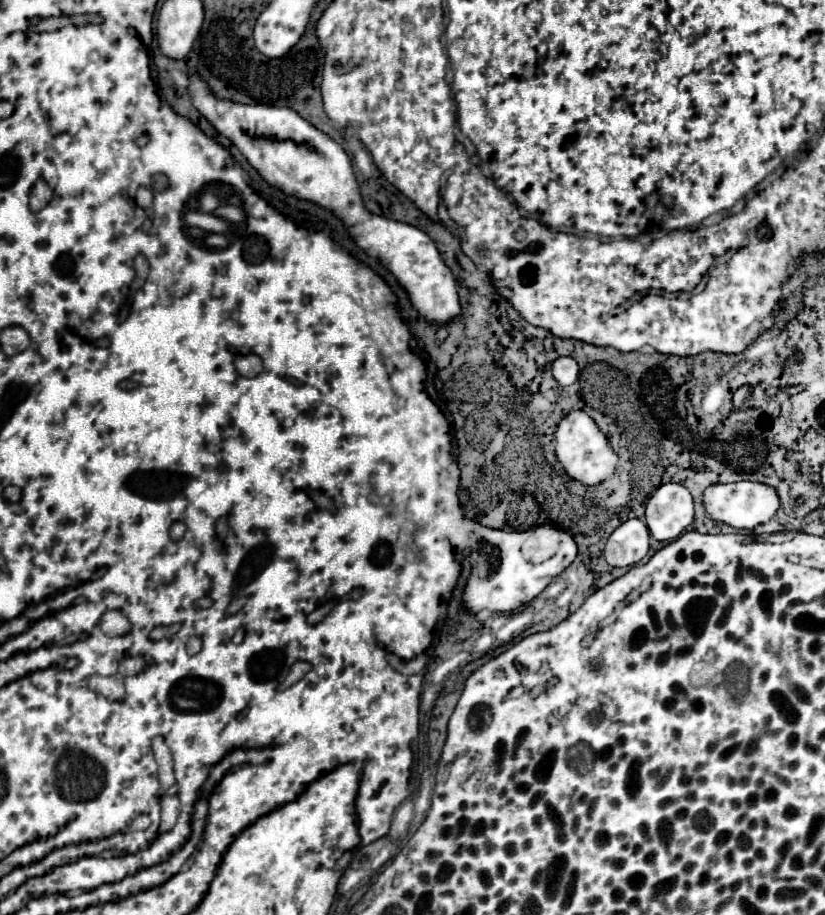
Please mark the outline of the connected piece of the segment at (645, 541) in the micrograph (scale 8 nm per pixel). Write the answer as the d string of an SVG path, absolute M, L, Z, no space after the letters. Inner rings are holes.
M639 519L621 523L605 543L605 561L613 567L631 567L649 553L649 529Z

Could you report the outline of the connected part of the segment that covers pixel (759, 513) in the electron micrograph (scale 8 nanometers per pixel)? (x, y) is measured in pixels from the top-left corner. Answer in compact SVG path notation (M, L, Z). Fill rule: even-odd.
M741 481L741 483L731 483L731 485L713 485L713 487L705 489L703 505L705 505L707 513L721 523L733 525L737 529L753 529L761 523L767 523L777 513L779 497L769 485Z

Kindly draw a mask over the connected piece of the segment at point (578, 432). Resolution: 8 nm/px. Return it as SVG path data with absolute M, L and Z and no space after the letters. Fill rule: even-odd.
M583 411L569 413L559 423L559 427L555 431L555 441L557 441L557 457L573 479L577 479L585 485L595 485L613 475L615 465L617 465L617 455L613 453L607 437L599 431L595 421L587 413L583 413Z

